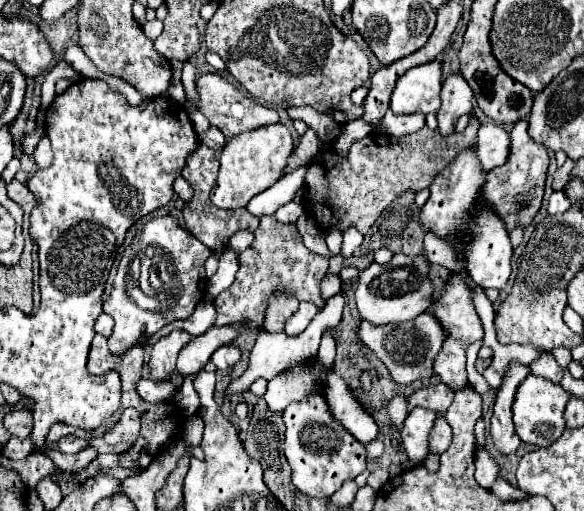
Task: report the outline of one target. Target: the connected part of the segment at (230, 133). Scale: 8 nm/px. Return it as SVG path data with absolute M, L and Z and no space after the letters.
M206 73L206 75L198 77L196 79L196 93L198 93L196 109L200 113L204 113L204 117L210 121L210 125L212 127L218 127L228 139L234 137L236 133L250 131L250 129L258 129L258 127L262 127L266 123L279 122L279 115L272 107L260 105L252 97L246 97L240 89L236 89L232 83L228 83L218 73Z

